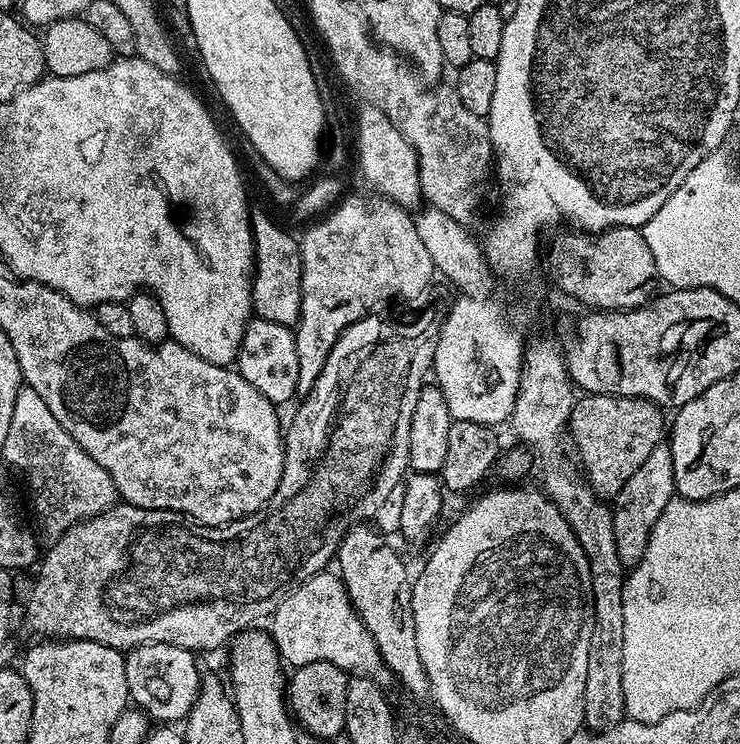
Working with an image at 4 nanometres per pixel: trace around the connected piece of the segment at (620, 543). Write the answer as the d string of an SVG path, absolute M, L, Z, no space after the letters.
M661 442L654 446L654 450L650 450L646 462L642 462L642 466L634 470L633 476L626 481L626 486L618 490L610 504L614 522L614 546L618 546L618 558L625 570L635 568L640 561L662 510L666 510L675 496L672 450L667 443Z

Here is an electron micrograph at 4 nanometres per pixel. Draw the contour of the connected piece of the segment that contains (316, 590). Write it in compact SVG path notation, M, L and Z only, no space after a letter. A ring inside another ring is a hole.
M335 571L314 574L302 586L293 588L270 617L270 635L285 665L299 666L310 660L325 660L343 672L357 676L379 677L382 661L374 638L348 600L344 582Z

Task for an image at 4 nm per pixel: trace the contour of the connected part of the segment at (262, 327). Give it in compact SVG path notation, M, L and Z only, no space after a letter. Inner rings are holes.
M253 318L244 327L240 353L234 361L240 376L272 404L283 406L296 396L298 386L298 346L295 331L287 324Z

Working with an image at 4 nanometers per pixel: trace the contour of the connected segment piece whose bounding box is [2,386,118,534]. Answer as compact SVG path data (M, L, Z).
M21 387L14 402L14 414L2 452L3 463L24 479L32 495L32 508L41 526L51 534L62 533L72 524L102 514L117 503L116 487L110 474L106 474L106 470L102 470L102 466L98 466L98 462L94 462L62 426L58 426L58 418L46 410L46 402L42 402L30 387Z

